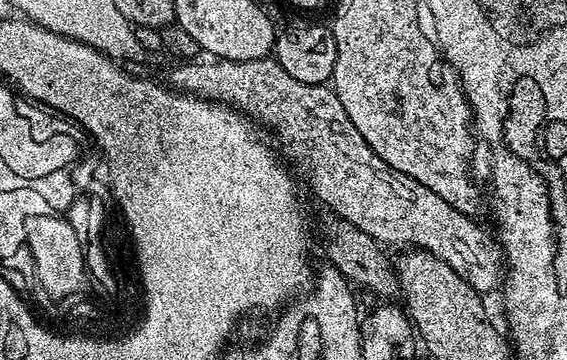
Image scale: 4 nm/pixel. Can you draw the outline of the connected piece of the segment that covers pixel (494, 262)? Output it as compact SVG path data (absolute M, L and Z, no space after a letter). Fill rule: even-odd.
M272 56L259 59L250 57L246 61L222 57L201 60L190 59L174 64L175 67L167 78L168 84L179 93L204 97L207 102L219 101L223 105L232 105L258 126L266 125L277 136L280 156L298 174L301 172L309 180L314 195L325 204L324 208L328 212L339 214L347 219L347 223L355 223L359 231L371 235L371 239L375 239L383 247L394 245L399 249L397 251L414 249L429 252L447 263L477 293L488 295L496 285L502 284L503 254L494 234L484 233L473 222L474 218L470 214L455 211L451 203L439 199L439 195L435 195L435 191L428 187L423 187L423 183L415 183L415 179L403 175L403 171L395 171L395 167L387 167L387 163L383 163L383 159L379 159L379 155L375 155L375 151L367 147L367 139L359 135L355 123L351 123L347 116L347 111L343 111L343 103L339 103L328 84L299 83L299 79L287 75L287 71L283 71L283 67L279 67Z

